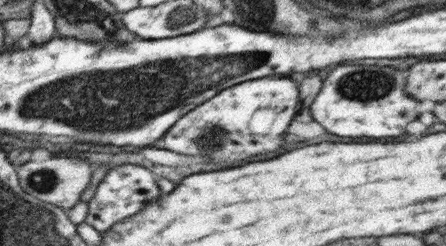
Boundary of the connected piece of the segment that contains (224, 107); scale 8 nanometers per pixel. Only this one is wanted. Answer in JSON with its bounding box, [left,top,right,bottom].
[164,77,298,163]

